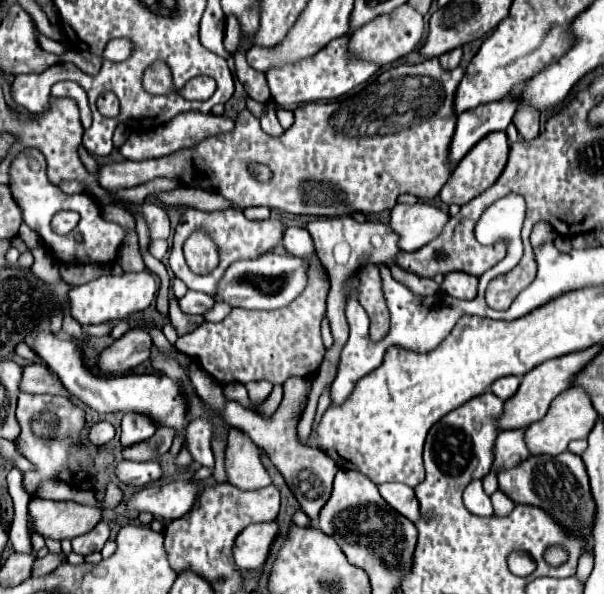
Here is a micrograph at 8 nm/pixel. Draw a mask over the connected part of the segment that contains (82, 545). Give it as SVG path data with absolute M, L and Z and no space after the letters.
M101 521L93 531L85 533L85 535L79 535L75 537L71 543L73 543L73 551L79 553L79 555L87 555L87 553L93 553L93 551L101 551L103 545L107 543L111 535L111 527Z

